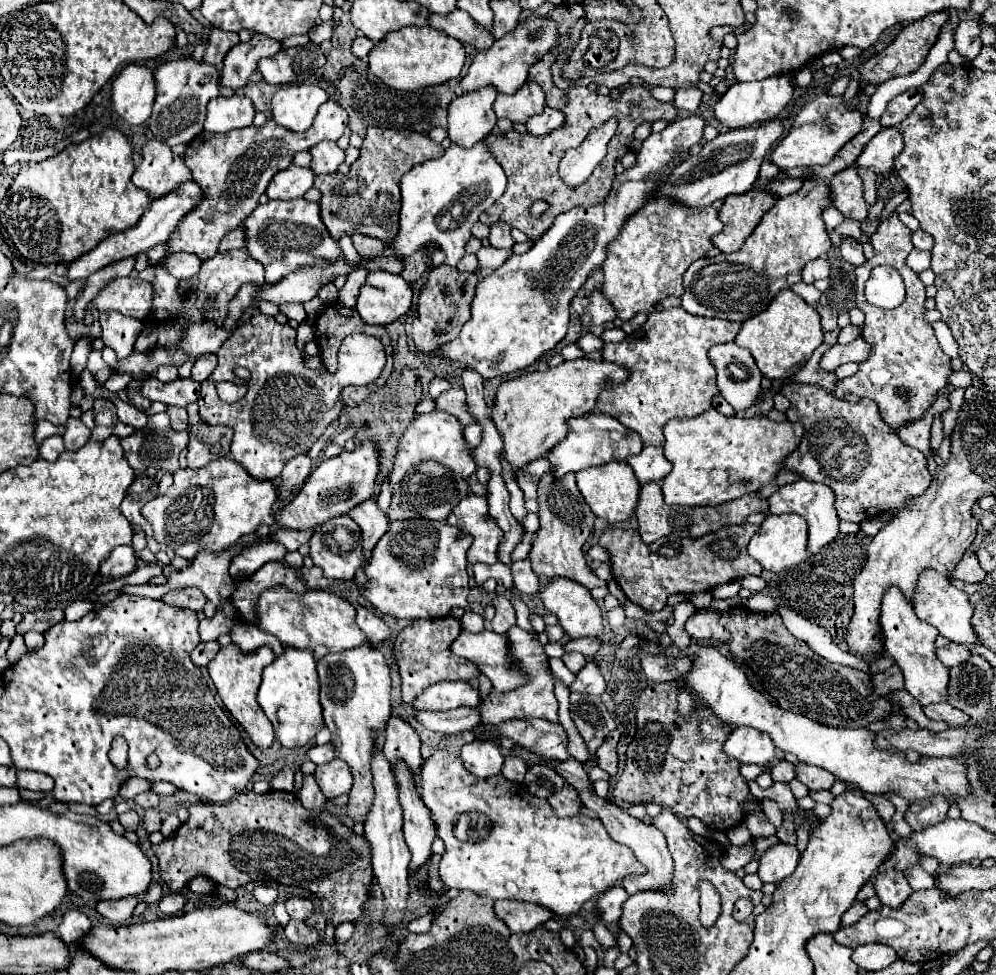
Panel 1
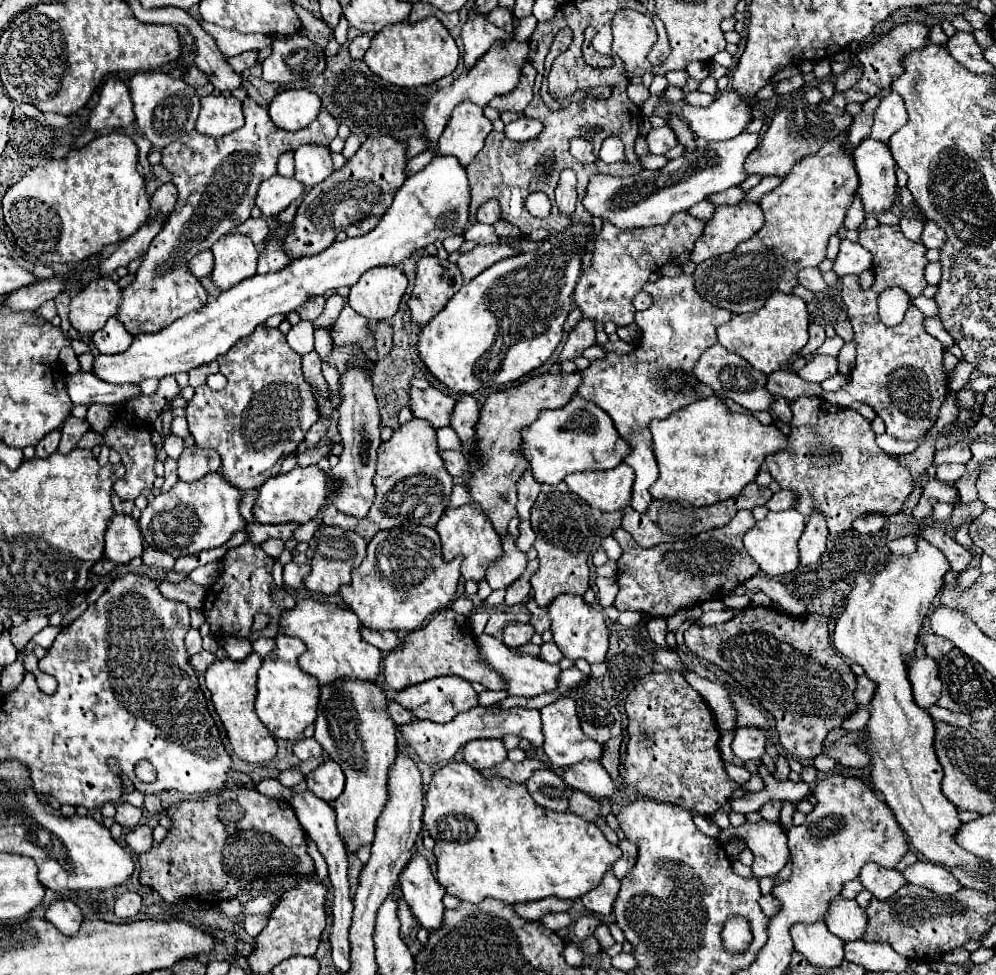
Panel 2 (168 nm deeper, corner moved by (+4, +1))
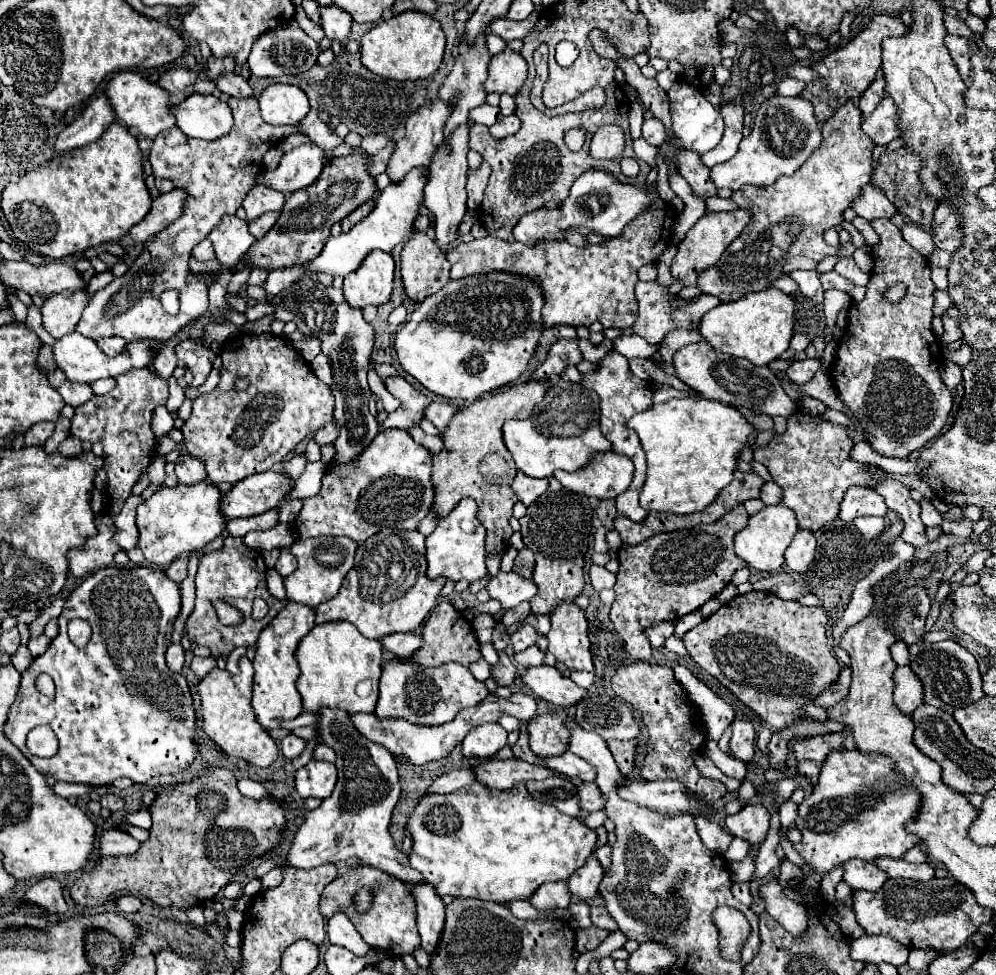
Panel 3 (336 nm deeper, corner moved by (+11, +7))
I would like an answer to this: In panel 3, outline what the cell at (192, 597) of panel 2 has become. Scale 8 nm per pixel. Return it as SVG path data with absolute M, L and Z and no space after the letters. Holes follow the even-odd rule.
M188 555L178 557L168 569L166 569L166 577L172 579L174 583L182 583L186 579L186 565L188 565Z

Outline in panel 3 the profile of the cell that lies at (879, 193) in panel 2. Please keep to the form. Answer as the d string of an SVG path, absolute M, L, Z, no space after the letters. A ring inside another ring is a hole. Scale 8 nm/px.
M870 181L868 185L862 187L860 195L852 201L852 209L856 215L864 217L866 221L878 219L878 217L892 217L896 213L896 207L888 197Z

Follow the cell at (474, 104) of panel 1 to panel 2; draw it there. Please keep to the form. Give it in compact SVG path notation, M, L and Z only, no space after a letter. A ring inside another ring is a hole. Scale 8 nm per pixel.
M461 103L455 107L451 121L439 139L439 155L457 157L461 167L467 169L479 149L483 149L483 141L491 129L491 121L483 115L479 105Z

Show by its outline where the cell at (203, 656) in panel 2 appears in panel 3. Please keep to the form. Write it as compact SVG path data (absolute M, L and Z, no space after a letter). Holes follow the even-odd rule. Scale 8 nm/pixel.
M194 655L190 661L190 669L196 673L196 677L204 677L208 671L212 671L216 667L216 661L212 657L198 657Z

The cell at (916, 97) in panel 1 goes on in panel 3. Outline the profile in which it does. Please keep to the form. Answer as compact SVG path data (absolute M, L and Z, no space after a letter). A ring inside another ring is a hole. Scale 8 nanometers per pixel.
M886 95L870 117L862 121L862 131L874 141L874 145L886 145L900 135L896 127L896 107Z

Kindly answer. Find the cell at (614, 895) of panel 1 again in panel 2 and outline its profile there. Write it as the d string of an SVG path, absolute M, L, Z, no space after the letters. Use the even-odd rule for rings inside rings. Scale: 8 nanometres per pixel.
M607 871L603 881L599 883L599 887L593 887L591 891L587 891L587 895L583 895L581 901L591 913L609 915L613 909L617 891L619 891L619 879L613 875L613 871Z

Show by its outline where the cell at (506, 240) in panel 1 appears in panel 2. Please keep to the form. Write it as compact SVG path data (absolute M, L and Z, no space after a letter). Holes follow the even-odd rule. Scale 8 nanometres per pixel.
M491 199L489 203L479 205L479 209L477 209L477 221L481 221L481 223L495 223L495 221L499 221L499 217L501 217L501 211L499 211L497 199Z

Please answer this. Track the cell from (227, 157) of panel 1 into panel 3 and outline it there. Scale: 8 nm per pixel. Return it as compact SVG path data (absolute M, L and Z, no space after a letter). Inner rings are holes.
M230 97L228 105L234 113L234 127L228 135L216 141L192 139L178 127L162 131L154 139L148 161L156 177L170 179L176 189L186 191L182 217L160 231L122 277L92 295L76 329L78 333L94 341L110 335L118 335L126 341L134 341L136 337L170 339L188 321L200 317L200 313L208 309L208 287L202 279L194 279L188 267L194 245L200 243L222 221L222 217L234 215L242 207L246 193L256 185L266 151L276 147L278 139L284 141L290 133L300 131L300 125L276 127L266 123L260 115L256 97ZM166 289L176 289L180 293L178 315L168 315L160 303L160 295Z

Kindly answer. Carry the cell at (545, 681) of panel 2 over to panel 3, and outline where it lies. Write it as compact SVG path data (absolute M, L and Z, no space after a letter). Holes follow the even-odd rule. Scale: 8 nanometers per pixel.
M550 665L528 667L520 679L532 691L532 695L558 707L576 705L576 701L586 695L586 689L578 687L570 677L564 677L556 667Z

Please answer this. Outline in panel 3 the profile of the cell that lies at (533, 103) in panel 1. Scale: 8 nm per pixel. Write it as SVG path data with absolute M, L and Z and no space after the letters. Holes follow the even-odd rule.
M504 49L502 53L494 55L488 69L488 79L484 81L486 93L498 95L512 95L516 97L528 77L528 65L524 57L512 49Z

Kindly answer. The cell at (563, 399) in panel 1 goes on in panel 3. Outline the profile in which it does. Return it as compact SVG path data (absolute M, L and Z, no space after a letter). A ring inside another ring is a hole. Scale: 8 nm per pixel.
M524 381L520 385L508 385L500 391L492 391L460 409L448 429L442 433L444 451L432 455L432 483L436 485L434 511L438 517L446 517L464 497L472 497L478 503L478 519L486 527L486 551L500 553L510 545L510 517L516 503L510 485L516 475L516 465L502 439L502 425L508 417L528 419L534 407L544 399L550 381Z

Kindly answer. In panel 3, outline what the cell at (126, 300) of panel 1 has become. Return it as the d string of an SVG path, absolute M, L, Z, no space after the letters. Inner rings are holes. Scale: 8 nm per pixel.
M88 289L64 291L58 293L56 297L48 297L44 307L40 309L44 329L56 339L74 333L88 301L90 301Z

